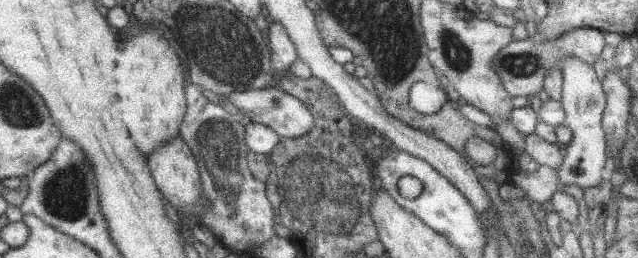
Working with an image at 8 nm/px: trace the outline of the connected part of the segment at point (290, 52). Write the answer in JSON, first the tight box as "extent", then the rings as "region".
{"extent":[268,20,301,74],"region":[[[277,20],[270,21],[268,36],[273,47],[275,68],[280,74],[289,74],[289,69],[292,69],[292,63],[296,63],[301,58],[298,45],[294,43],[294,39],[286,31],[284,23],[280,23]]]}

